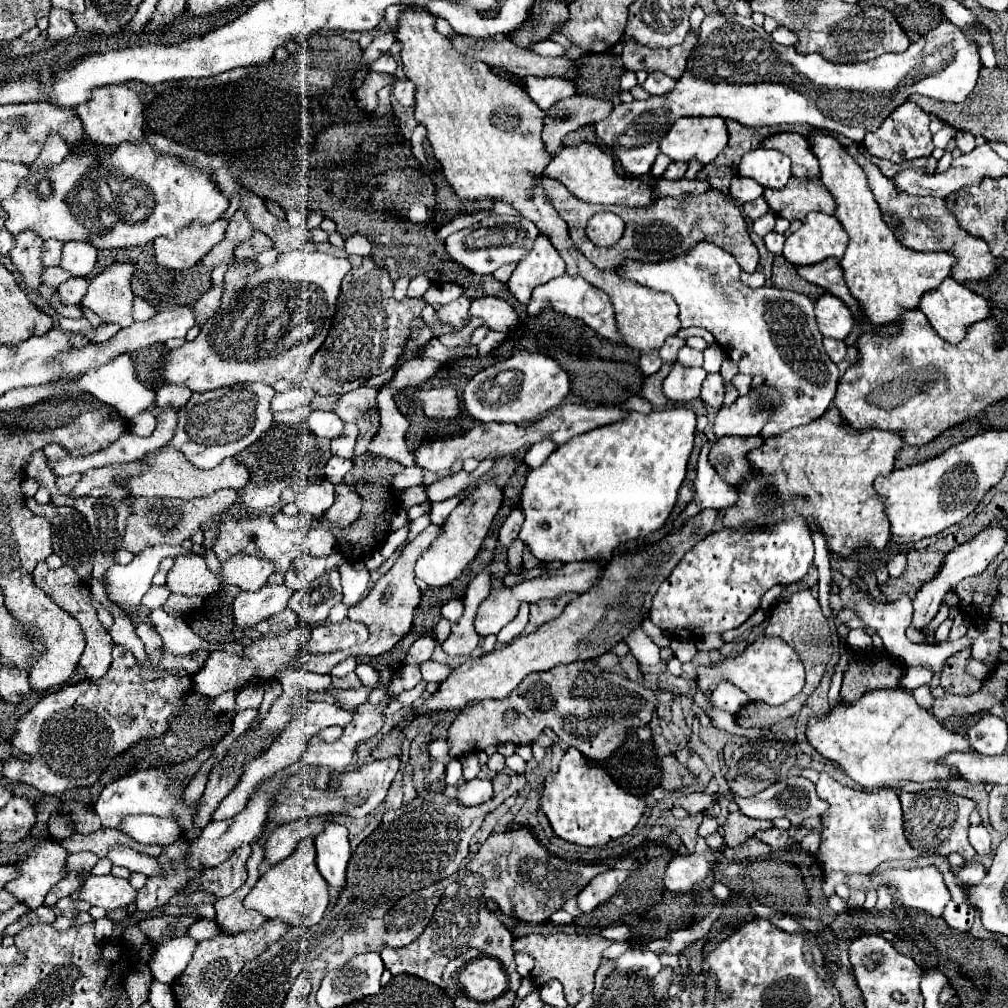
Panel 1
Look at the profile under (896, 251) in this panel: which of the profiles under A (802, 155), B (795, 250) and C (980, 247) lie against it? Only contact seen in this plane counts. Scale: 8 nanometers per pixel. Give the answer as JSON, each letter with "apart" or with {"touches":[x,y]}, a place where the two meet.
{"A":{"touches":[816,156]},"B":{"touches":[845,231]},"C":{"touches":[862,170]}}

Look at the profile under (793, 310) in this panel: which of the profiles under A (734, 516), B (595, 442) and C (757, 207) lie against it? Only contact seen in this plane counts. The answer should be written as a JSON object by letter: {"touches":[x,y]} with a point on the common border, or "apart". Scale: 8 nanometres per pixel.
{"A":{"touches":[800,426]},"B":"apart","C":"apart"}

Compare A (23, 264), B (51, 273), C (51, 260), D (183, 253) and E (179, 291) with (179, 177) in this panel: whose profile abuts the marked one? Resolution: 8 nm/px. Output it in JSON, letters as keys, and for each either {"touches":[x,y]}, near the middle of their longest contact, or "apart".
{"A":{"touches":[33,233]},"B":"apart","C":{"touches":[55,239]},"D":{"touches":[185,226]},"E":{"touches":[125,247]}}

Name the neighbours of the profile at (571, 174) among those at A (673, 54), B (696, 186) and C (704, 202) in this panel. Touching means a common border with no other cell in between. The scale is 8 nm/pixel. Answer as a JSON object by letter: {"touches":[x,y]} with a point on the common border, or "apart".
{"A":"apart","B":{"touches":[650,191]},"C":{"touches":[591,202]}}

